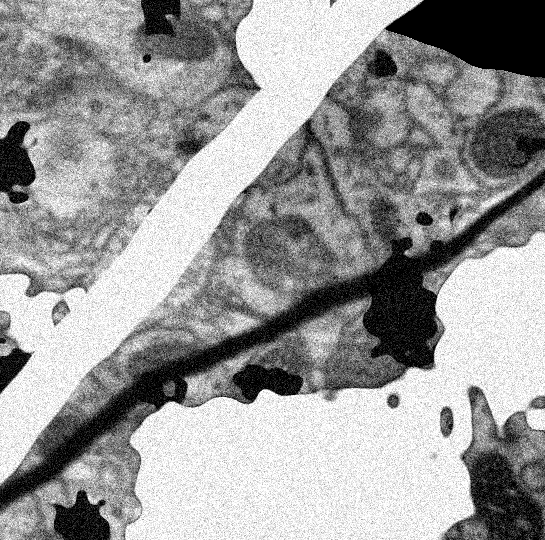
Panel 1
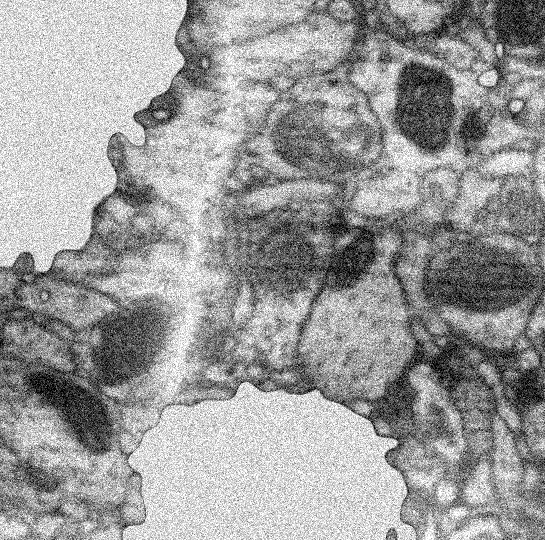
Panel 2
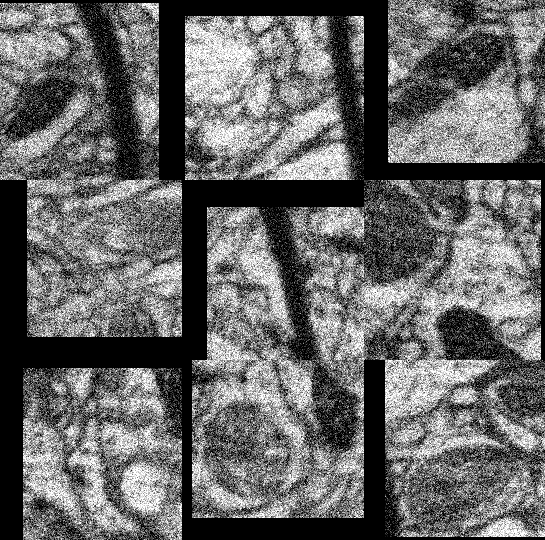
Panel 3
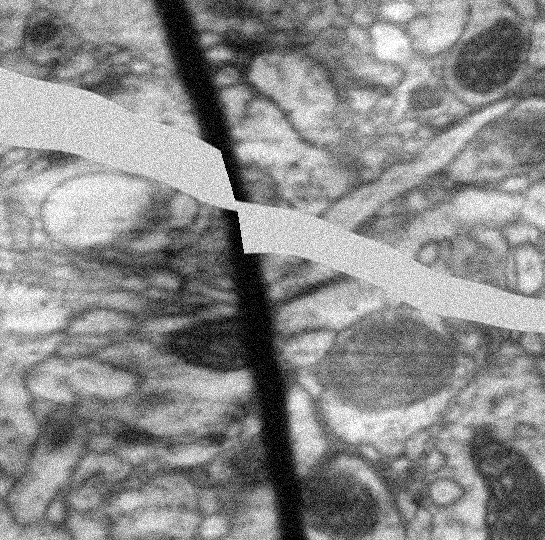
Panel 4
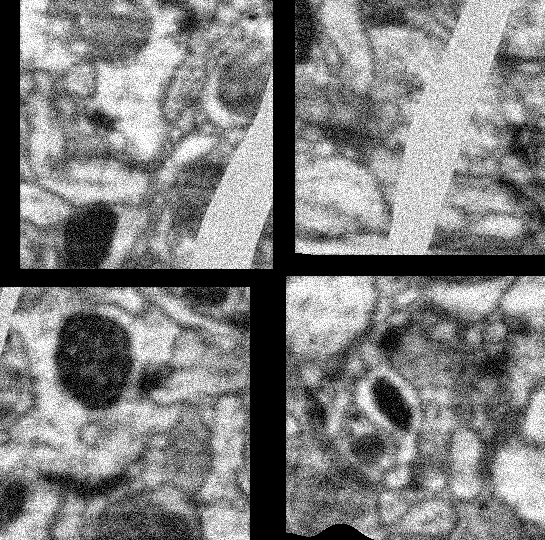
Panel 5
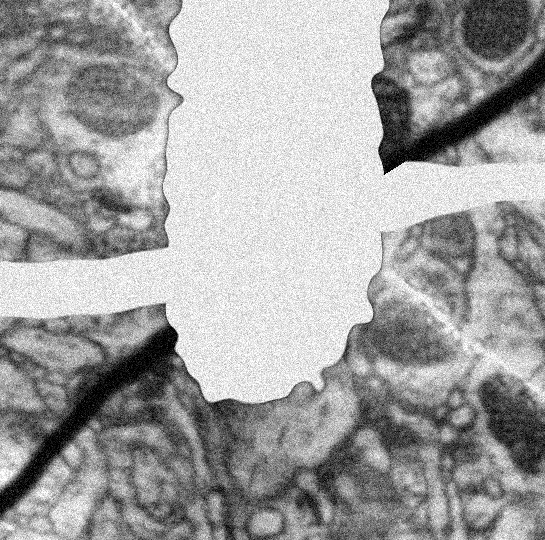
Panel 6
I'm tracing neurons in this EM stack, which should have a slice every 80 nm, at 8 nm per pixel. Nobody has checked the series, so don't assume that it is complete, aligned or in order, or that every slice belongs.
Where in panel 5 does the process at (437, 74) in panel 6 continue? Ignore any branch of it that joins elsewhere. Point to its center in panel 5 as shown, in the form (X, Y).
(128, 298)

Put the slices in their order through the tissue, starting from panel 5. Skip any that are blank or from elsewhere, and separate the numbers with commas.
5, 2, 6, 3, 1, 4

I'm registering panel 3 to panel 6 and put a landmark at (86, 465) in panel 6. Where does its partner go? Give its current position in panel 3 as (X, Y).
(272, 31)

